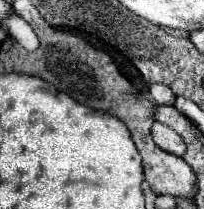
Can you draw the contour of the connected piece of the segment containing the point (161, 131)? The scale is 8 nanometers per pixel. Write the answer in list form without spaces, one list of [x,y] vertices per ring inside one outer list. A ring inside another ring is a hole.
[[[153,122],[153,126],[151,126],[151,136],[153,136],[153,142],[155,142],[159,148],[163,148],[165,152],[171,152],[171,154],[175,154],[175,156],[181,156],[181,154],[185,152],[185,142],[183,142],[183,138],[181,138],[175,130],[171,130],[169,126],[165,126],[165,124],[161,124],[161,122]]]

